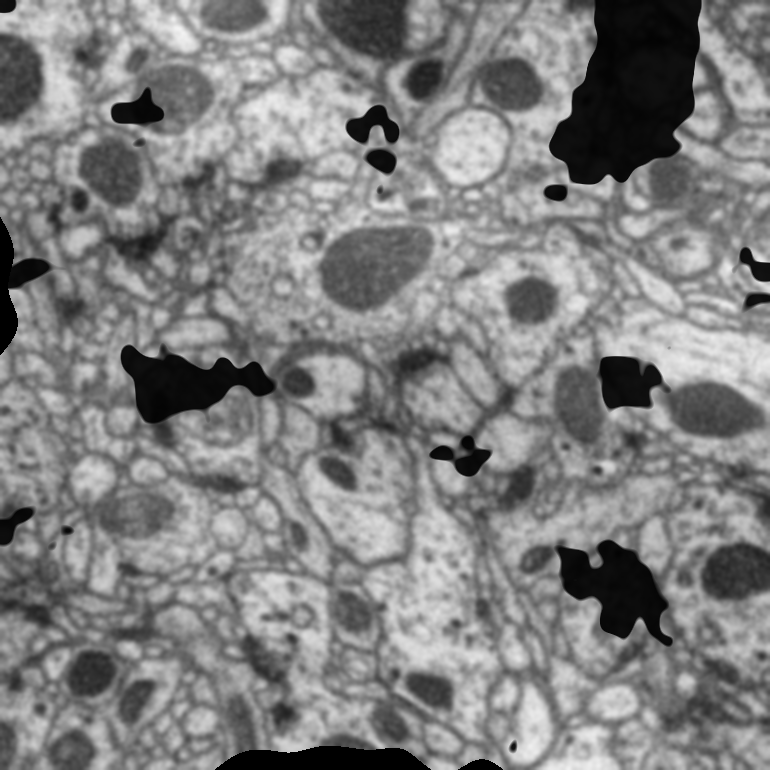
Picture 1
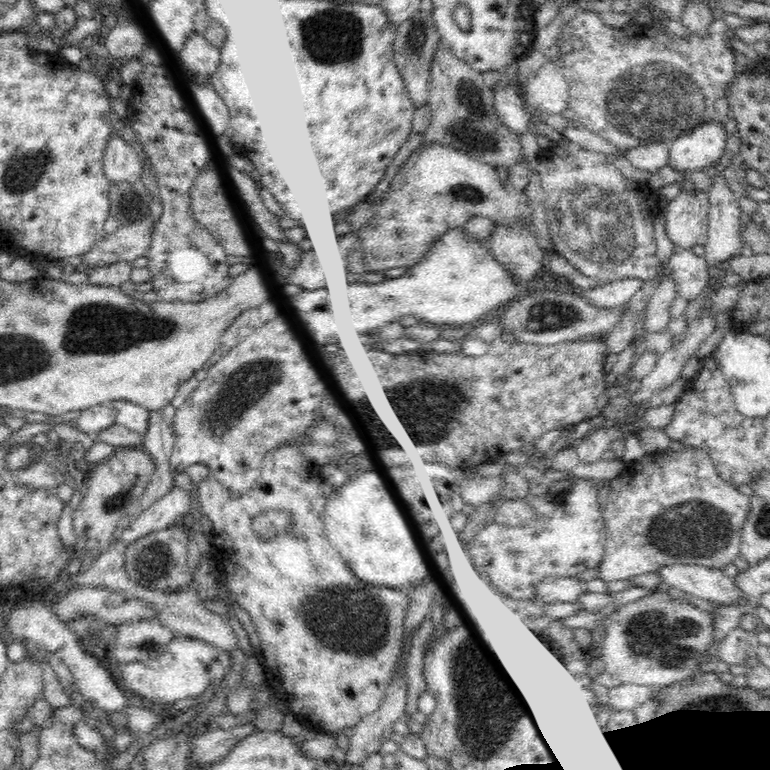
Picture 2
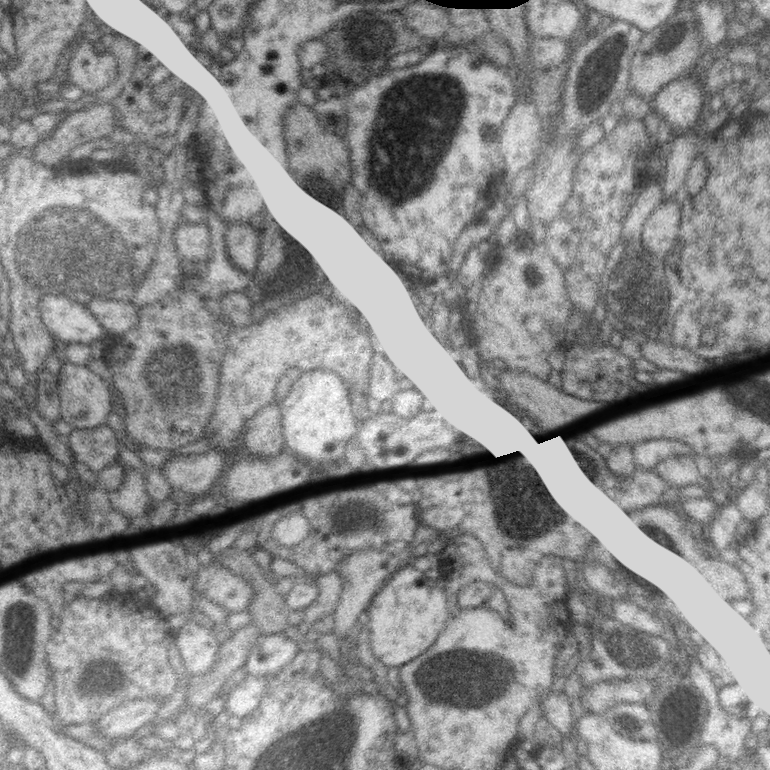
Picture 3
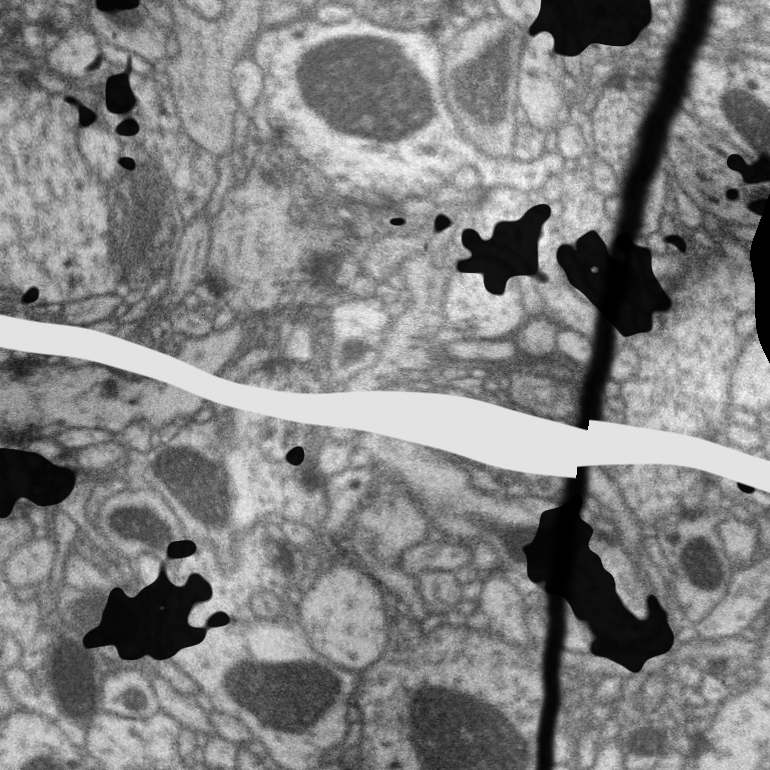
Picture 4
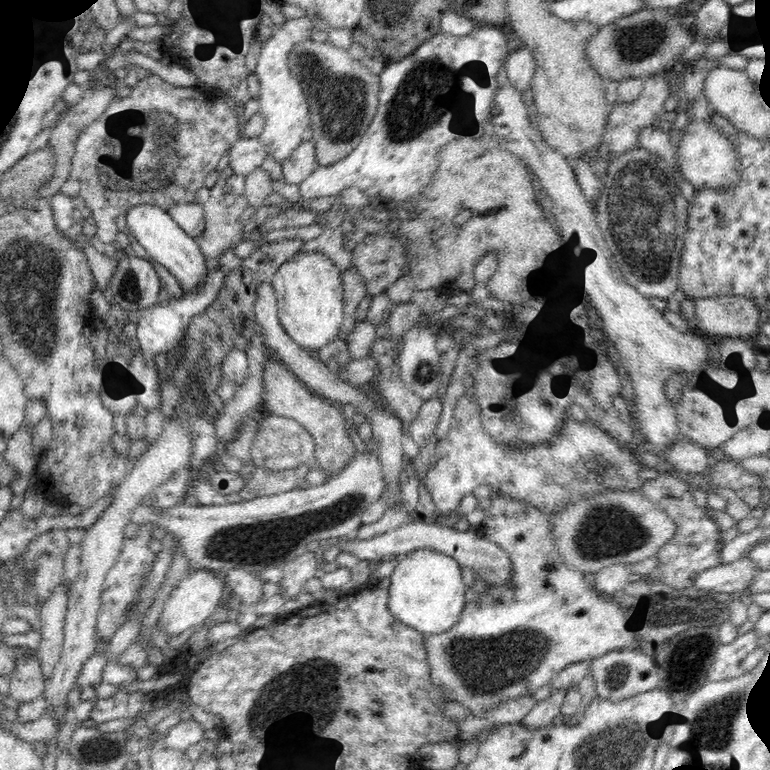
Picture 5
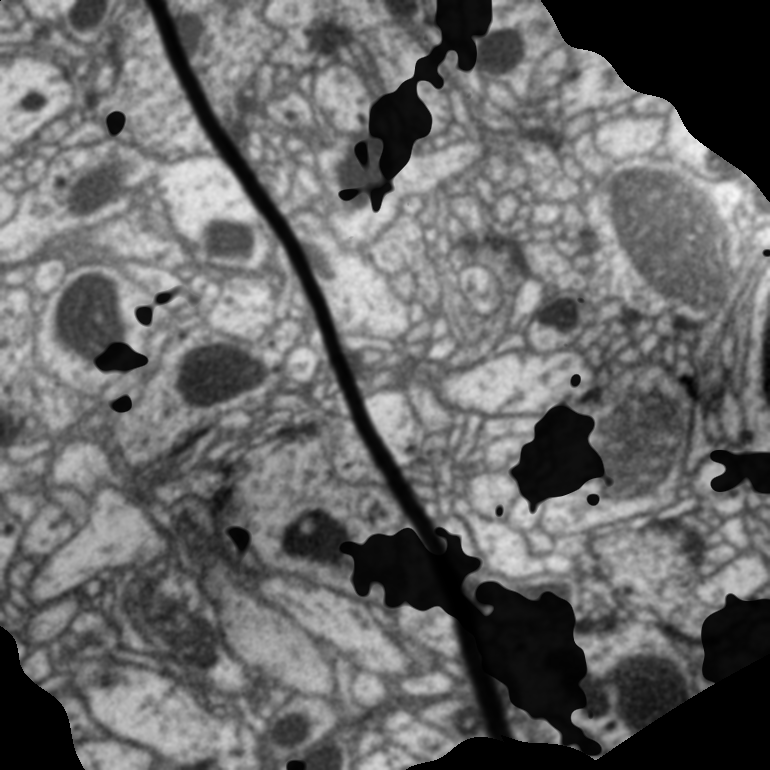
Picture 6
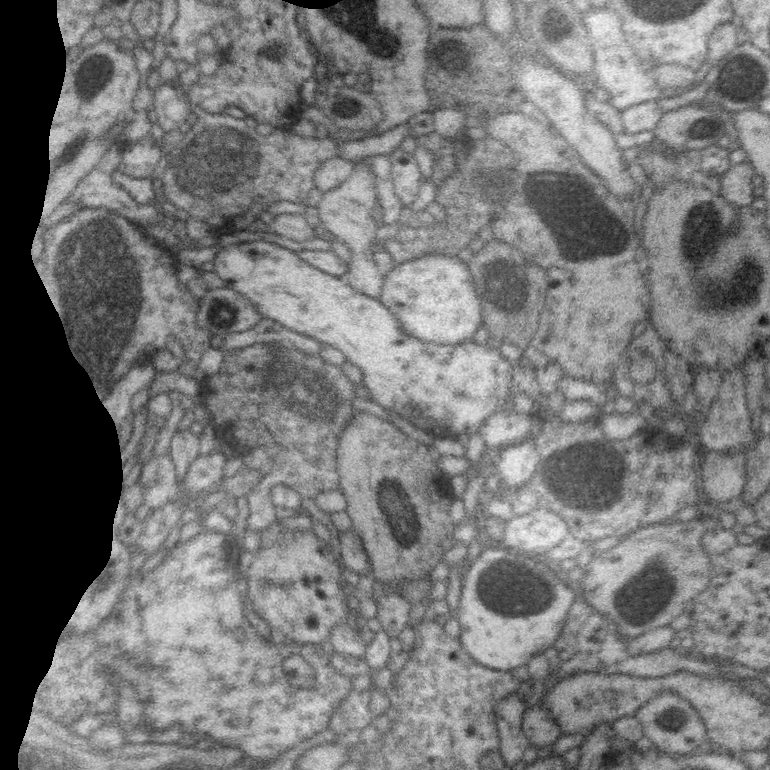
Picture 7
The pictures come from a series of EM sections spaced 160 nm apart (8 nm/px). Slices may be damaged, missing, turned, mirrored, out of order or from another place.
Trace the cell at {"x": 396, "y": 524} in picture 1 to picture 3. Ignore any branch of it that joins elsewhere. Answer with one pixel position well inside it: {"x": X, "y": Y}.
{"x": 317, "y": 334}

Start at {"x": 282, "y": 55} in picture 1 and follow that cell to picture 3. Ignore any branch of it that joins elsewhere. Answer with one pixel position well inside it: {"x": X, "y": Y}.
{"x": 241, "y": 701}

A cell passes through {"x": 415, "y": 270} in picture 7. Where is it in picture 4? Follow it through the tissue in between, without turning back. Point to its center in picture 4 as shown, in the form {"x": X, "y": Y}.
{"x": 486, "y": 306}

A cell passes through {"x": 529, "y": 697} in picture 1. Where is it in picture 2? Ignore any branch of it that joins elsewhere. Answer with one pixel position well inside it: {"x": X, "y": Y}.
{"x": 180, "y": 10}

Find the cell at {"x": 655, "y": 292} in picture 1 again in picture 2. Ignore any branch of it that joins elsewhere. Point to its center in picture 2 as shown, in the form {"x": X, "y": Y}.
{"x": 127, "y": 415}

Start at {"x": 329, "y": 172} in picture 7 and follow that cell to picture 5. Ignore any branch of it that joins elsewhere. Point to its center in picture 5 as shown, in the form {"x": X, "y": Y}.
{"x": 246, "y": 157}

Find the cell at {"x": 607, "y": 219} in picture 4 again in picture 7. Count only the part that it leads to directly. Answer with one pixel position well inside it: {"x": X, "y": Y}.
{"x": 293, "y": 227}

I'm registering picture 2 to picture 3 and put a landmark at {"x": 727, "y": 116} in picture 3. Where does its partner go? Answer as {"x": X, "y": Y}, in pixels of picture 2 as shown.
{"x": 58, "y": 55}

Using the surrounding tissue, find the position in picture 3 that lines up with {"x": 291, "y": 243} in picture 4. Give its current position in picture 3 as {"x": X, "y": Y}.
{"x": 489, "y": 324}

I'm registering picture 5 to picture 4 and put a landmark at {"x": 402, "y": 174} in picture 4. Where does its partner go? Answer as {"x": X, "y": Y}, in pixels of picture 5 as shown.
{"x": 384, "y": 185}

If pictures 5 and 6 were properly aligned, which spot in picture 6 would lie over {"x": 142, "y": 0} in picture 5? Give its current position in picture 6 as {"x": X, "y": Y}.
{"x": 725, "y": 555}

